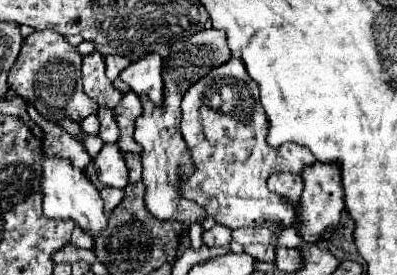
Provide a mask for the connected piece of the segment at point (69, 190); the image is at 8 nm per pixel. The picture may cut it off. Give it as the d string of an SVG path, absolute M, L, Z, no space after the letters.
M44 158L44 176L42 176L42 212L46 218L52 220L70 220L74 222L82 232L86 232L90 238L98 238L102 230L108 226L108 214L104 212L104 202L100 198L98 188L82 174L82 170L70 166L68 160L50 160Z

